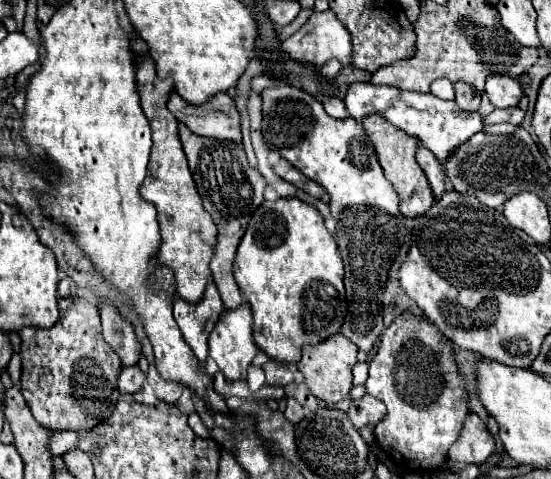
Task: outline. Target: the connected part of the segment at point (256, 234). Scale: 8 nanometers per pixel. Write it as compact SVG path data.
M300 199L264 201L252 215L234 259L236 283L252 309L252 337L260 351L278 363L298 363L304 345L318 345L338 333L348 311L344 291L344 267L334 237L324 227L322 215Z

